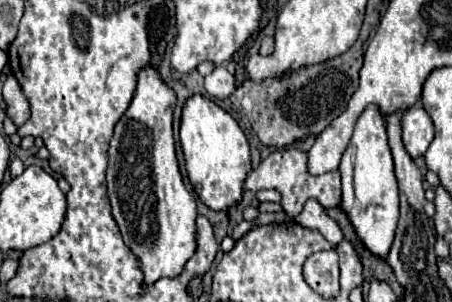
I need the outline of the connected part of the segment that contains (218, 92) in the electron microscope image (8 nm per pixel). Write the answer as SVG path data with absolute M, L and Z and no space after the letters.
M214 67L214 71L204 77L204 87L206 87L208 95L218 97L218 99L230 97L232 91L236 89L234 77L226 71L226 67Z

